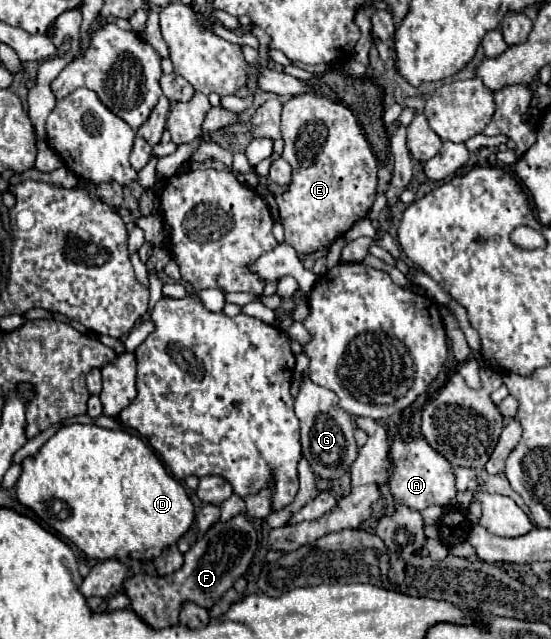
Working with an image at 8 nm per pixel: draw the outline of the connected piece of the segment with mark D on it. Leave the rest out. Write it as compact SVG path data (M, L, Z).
M67 425L59 429L35 457L23 459L23 473L17 481L17 499L41 521L73 541L85 555L105 559L155 559L165 547L175 545L193 525L195 509L183 485L167 473L153 449L129 431L111 431L89 425Z

